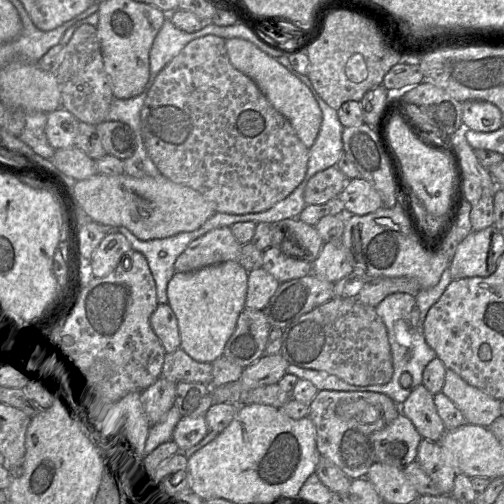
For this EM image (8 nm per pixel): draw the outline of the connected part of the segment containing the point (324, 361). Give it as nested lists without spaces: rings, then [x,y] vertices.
[[[332,298],[283,329],[281,355],[290,365],[324,371],[355,385],[385,385],[391,381],[393,363],[386,326],[375,307],[356,300]]]

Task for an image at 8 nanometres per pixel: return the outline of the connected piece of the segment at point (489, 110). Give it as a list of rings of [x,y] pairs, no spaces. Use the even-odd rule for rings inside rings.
[[[469,100],[463,102],[462,122],[473,131],[493,132],[502,127],[502,113],[488,101]]]

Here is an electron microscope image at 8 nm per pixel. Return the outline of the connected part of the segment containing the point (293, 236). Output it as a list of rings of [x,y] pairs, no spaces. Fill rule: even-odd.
[[[298,218],[284,219],[272,226],[271,246],[282,246],[283,252],[290,258],[312,263],[318,257],[323,245],[324,242],[315,226],[308,225]],[[297,247],[304,249],[305,253]]]

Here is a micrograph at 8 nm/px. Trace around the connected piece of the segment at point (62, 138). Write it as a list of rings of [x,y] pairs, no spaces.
[[[64,108],[47,114],[45,133],[51,147],[72,148],[79,133],[80,122]]]

